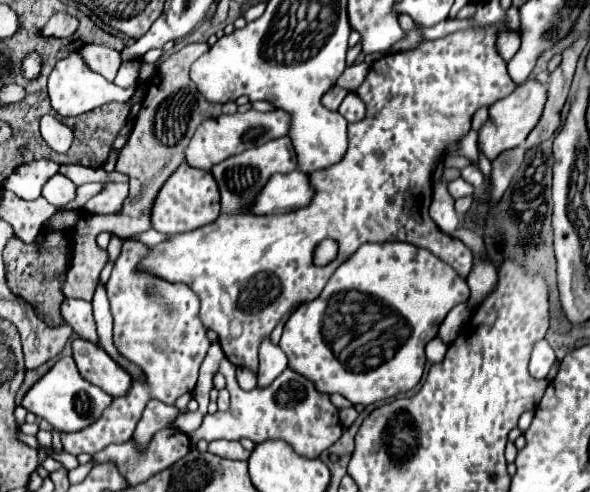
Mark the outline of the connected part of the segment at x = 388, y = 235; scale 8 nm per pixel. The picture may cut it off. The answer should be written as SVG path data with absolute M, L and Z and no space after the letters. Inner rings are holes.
M483 26L483 28L467 28L467 30L459 30L459 32L453 32L453 34L449 34L449 36L445 36L445 38L439 38L439 40L425 40L419 48L415 48L415 50L411 50L411 52L397 52L397 54L385 54L381 60L377 60L377 62L373 62L373 66L371 66L371 70L369 70L369 74L367 74L367 78L363 80L363 84L355 90L355 94L367 104L367 116L361 120L361 122L355 122L355 124L349 124L349 152L347 152L347 156L339 162L339 164L335 164L335 166L331 166L331 168L327 168L327 170L317 170L317 172L313 172L313 174L309 174L309 180L311 180L311 188L313 188L313 200L305 206L305 208L299 208L299 210L295 210L295 212L287 212L287 214L271 214L271 216L249 216L249 214L237 214L237 216L229 216L229 214L221 214L215 222L211 222L211 224L207 224L207 226L203 226L203 228L197 228L197 230L191 230L191 232L185 232L185 234L175 234L175 236L169 236L165 242L161 242L161 244L157 244L157 246L153 246L151 248L151 252L141 260L141 264L137 266L137 270L139 272L145 272L145 274L151 274L151 276L157 276L157 278L161 278L161 280L167 280L167 282L183 282L183 284L187 284L197 296L199 296L199 300L201 300L201 312L199 312L199 316L201 316L201 322L207 326L207 328L211 328L211 330L215 330L217 334L219 334L219 344L221 344L221 348L223 348L223 352L225 352L225 356L229 358L229 362L233 362L235 366L243 366L243 368L249 368L249 370L257 370L257 350L259 350L259 344L261 344L261 340L267 336L267 334L271 334L271 330L277 326L277 322L281 320L281 316L285 314L285 312L289 312L297 302L309 302L309 300L315 300L319 294L321 294L321 290L325 288L325 284L327 284L327 280L331 278L331 274L337 270L337 266L339 264L343 264L361 244L365 244L365 242L409 242L409 244L413 244L413 246L419 246L419 248L425 248L425 250L431 250L435 256L439 256L443 262L447 262L447 264L451 264L461 276L467 276L469 274L469 270L471 270L471 264L473 264L473 252L471 250L465 250L465 246L463 246L463 242L461 240L455 240L455 238L451 238L451 236L447 236L447 234L443 234L437 226L435 226L435 222L429 218L429 204L431 204L431 170L433 170L433 164L443 156L443 152L447 150L447 146L449 144L453 144L453 142L457 142L461 136L465 136L469 130L471 130L471 118L473 118L473 114L481 108L481 106L491 106L491 104L495 104L495 100L501 100L503 96L507 96L511 90L515 90L515 82L509 78L509 74L507 74L507 64L505 64L505 60L501 58L501 54L499 54L499 50L497 50L497 46L495 46L495 42L497 42L497 30L493 26ZM325 238L331 238L331 240L335 240L337 244L339 244L339 254L337 254L337 258L331 262L331 264L327 264L327 266L313 266L313 250L315 250L315 246L321 242L321 240L325 240ZM233 320L239 320L241 322L241 334L237 336L237 338L233 338L231 336L231 330L229 330L229 326L231 326L231 322Z

